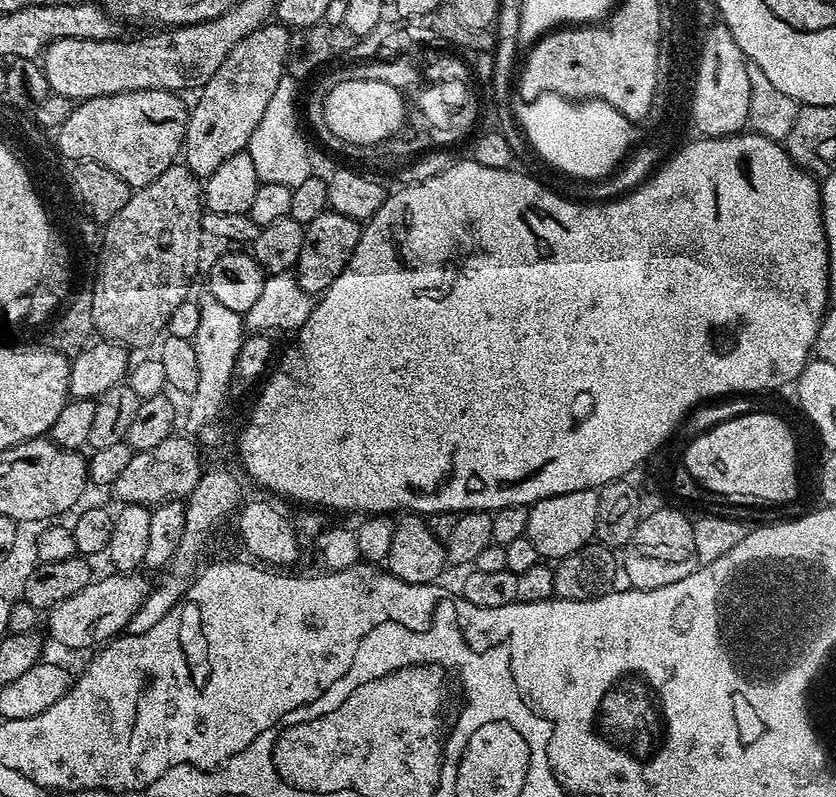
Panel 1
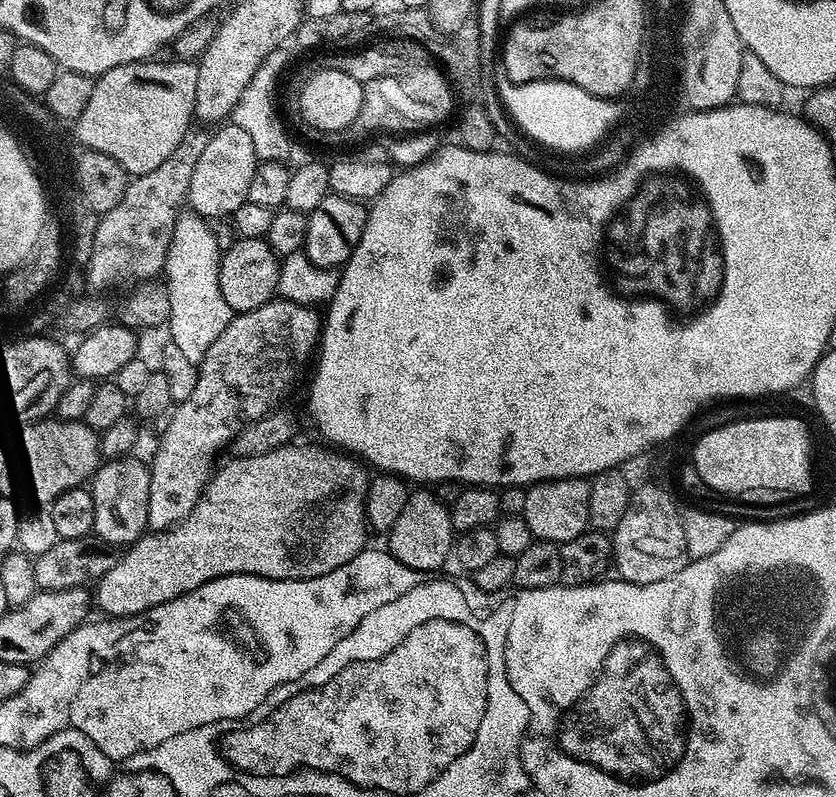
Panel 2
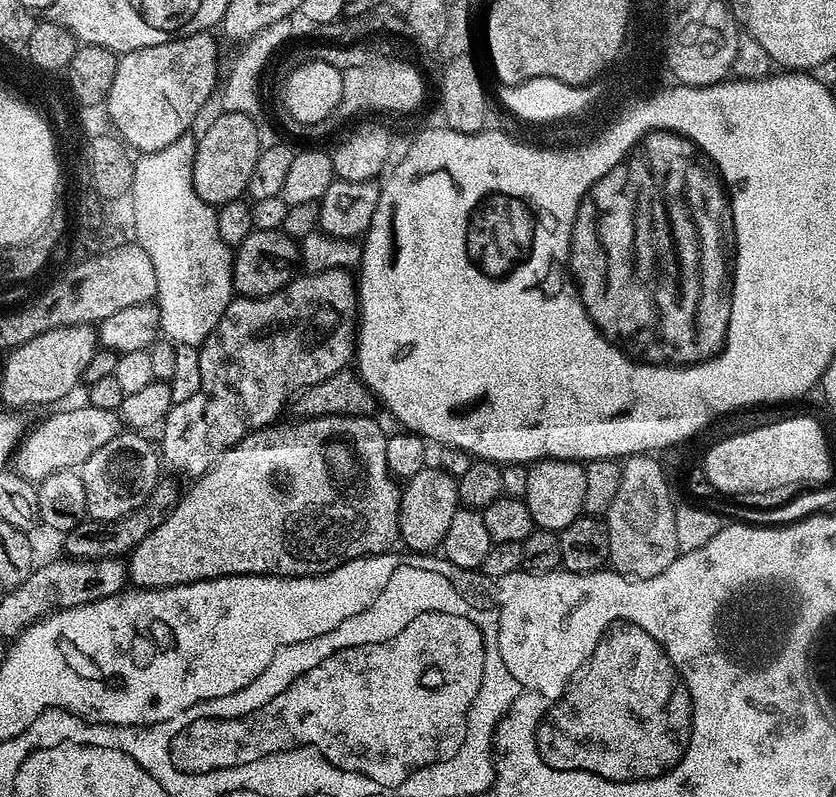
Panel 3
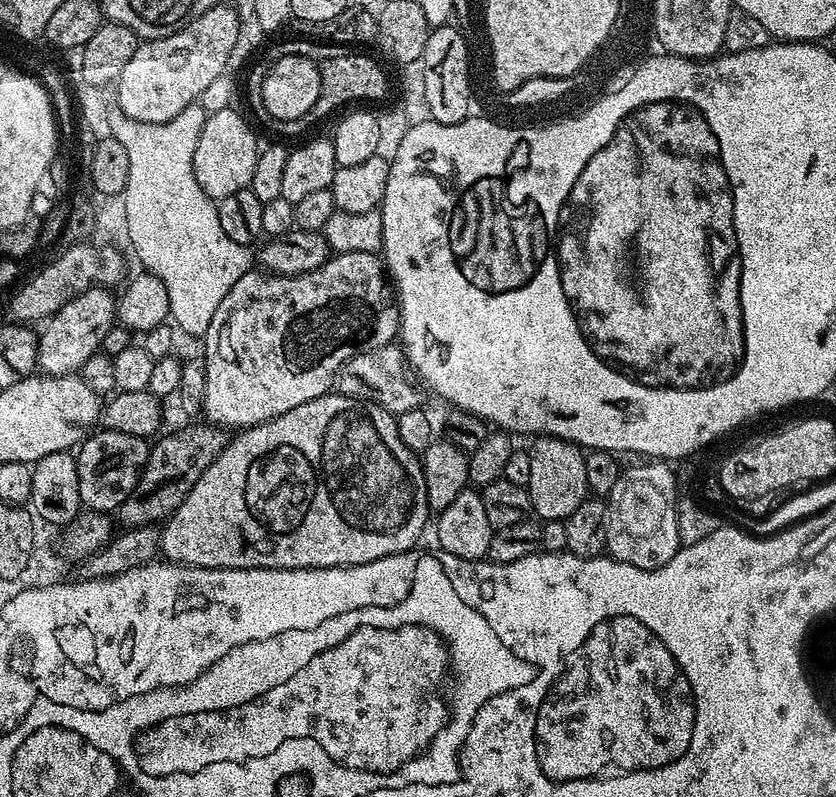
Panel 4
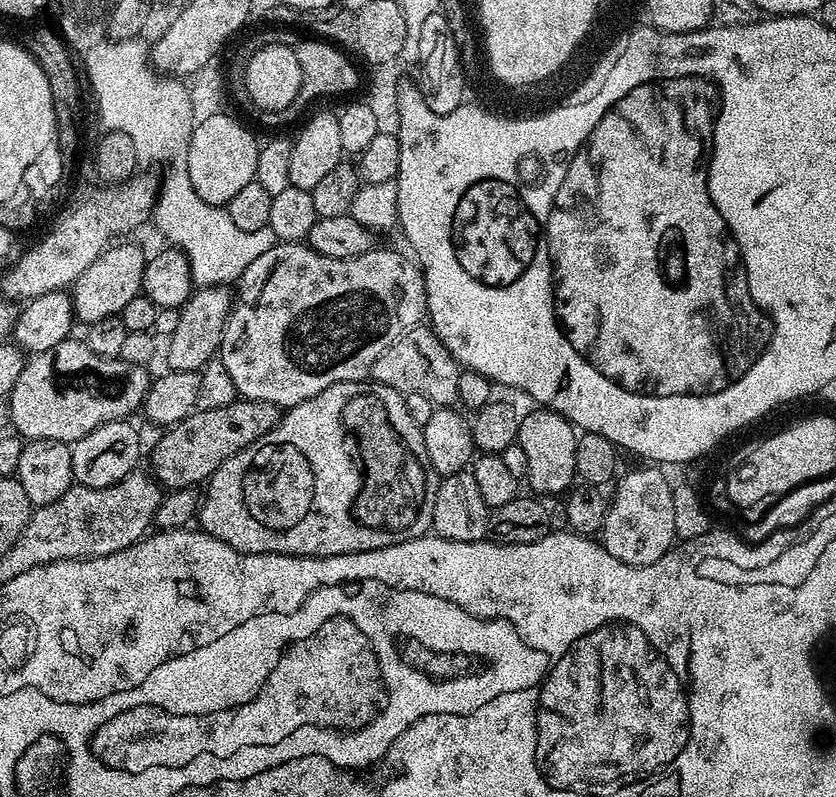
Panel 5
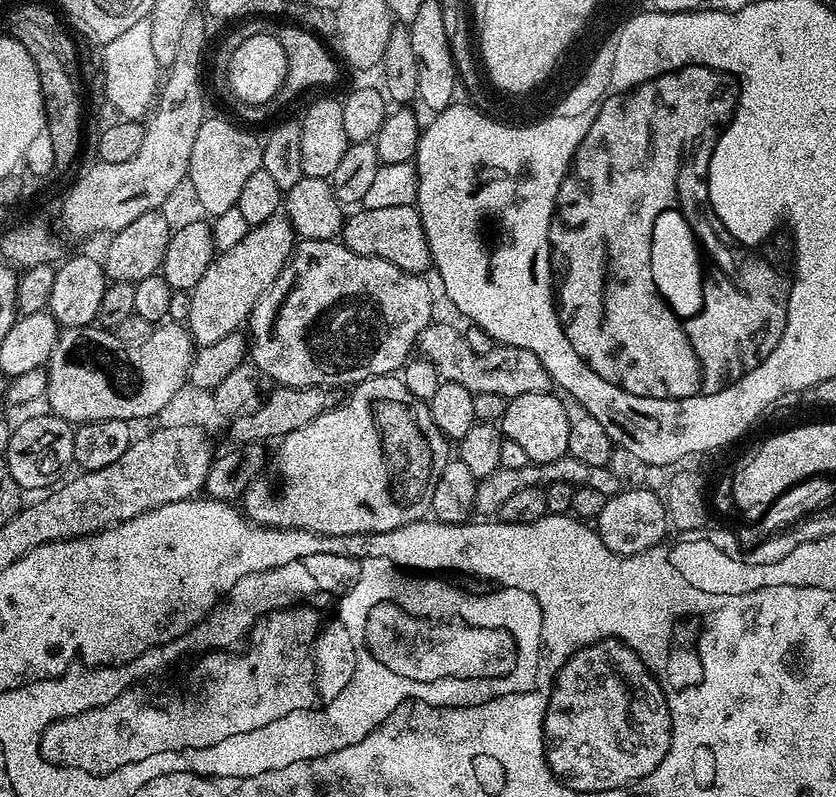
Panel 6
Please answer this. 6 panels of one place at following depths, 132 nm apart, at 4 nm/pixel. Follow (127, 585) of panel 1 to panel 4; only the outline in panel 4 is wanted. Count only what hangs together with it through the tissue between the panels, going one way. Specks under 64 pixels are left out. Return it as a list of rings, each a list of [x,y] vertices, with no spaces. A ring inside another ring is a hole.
[[[339,394],[319,396],[310,402],[302,402],[302,406],[294,406],[294,410],[290,410],[273,420],[267,420],[265,424],[256,424],[253,428],[243,429],[237,436],[240,436],[237,440],[236,437],[229,439],[228,444],[222,450],[222,454],[218,454],[218,458],[208,467],[206,474],[202,474],[202,478],[198,478],[198,482],[194,482],[194,490],[190,490],[190,494],[186,494],[182,506],[178,506],[175,514],[163,521],[160,534],[160,552],[165,561],[173,564],[189,564],[195,568],[349,568],[350,566],[365,564],[366,562],[374,562],[378,558],[386,558],[394,554],[410,552],[417,547],[416,539],[423,534],[424,527],[428,524],[428,516],[430,517],[428,499],[426,498],[424,465],[421,457],[417,453],[410,451],[406,446],[406,442],[402,442],[402,434],[398,434],[396,417],[391,412],[387,412],[382,406],[372,403],[371,400],[357,398],[355,396],[342,396]]]

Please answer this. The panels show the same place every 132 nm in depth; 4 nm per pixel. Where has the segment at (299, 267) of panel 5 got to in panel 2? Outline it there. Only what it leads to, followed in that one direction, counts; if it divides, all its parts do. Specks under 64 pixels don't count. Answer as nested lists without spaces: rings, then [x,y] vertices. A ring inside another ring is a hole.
[[[273,298],[254,310],[233,315],[226,330],[214,340],[214,346],[208,348],[207,355],[199,363],[199,376],[193,394],[175,405],[170,416],[172,421],[169,422],[168,429],[160,440],[160,449],[156,452],[156,464],[151,465],[152,486],[148,515],[151,531],[165,532],[168,528],[181,524],[192,513],[213,475],[212,463],[215,462],[216,455],[223,448],[225,451],[245,426],[261,420],[273,411],[281,403],[279,400],[295,386],[308,359],[310,364],[318,352],[322,316],[316,312],[319,311],[307,304]]]

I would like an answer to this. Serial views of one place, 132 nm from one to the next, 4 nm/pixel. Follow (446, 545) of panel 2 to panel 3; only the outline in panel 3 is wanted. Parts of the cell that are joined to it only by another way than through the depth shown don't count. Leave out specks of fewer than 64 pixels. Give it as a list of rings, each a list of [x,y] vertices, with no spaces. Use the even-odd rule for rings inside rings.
[[[426,466],[403,485],[400,494],[399,543],[407,551],[432,554],[441,547],[455,512],[462,507],[456,482],[455,475],[451,476],[440,468]]]

